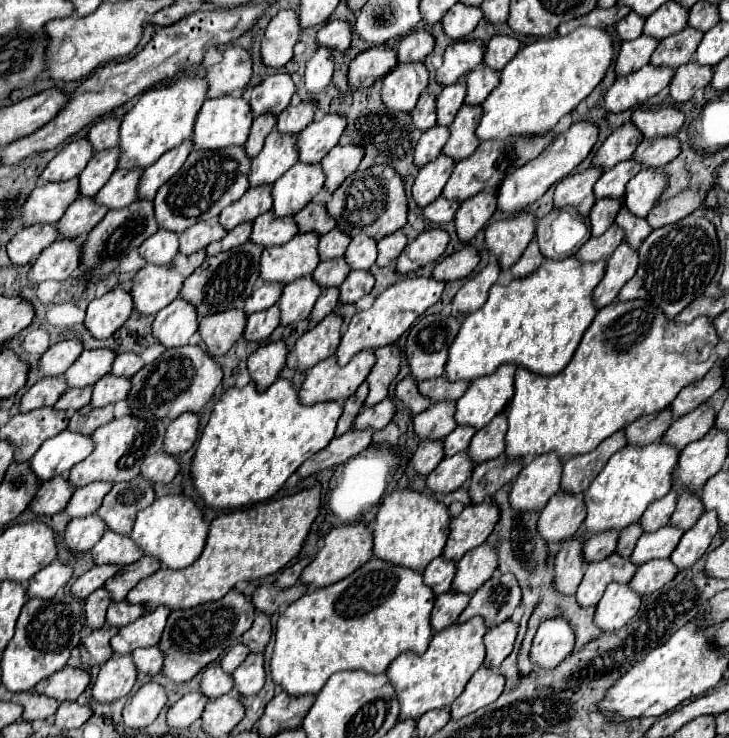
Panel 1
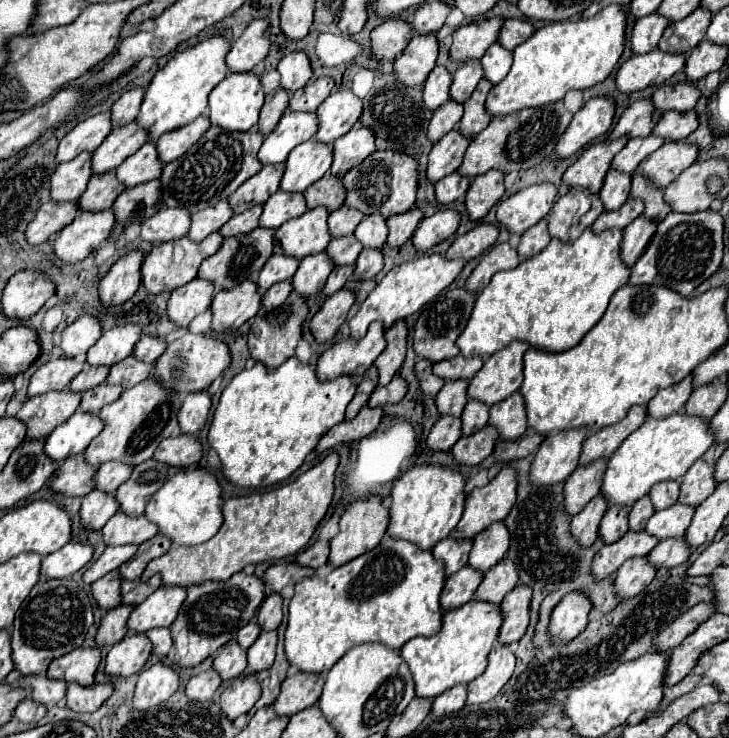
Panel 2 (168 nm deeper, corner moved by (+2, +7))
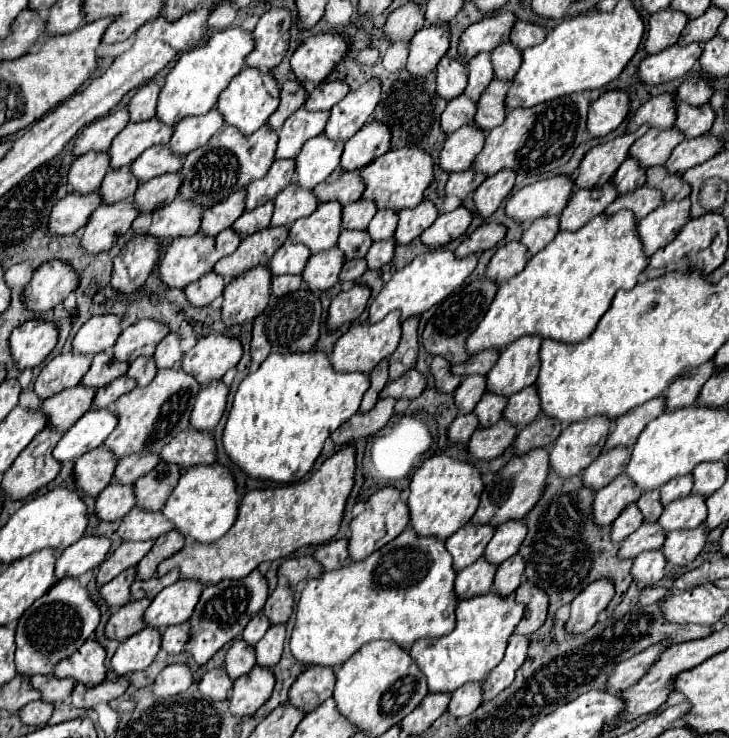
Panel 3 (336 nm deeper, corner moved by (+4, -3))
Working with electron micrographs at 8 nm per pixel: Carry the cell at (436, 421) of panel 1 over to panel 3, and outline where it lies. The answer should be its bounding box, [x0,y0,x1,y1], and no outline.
[455,376,485,414]

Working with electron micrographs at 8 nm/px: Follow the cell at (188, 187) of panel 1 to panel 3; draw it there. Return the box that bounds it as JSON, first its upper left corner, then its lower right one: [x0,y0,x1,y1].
[181,126,277,208]

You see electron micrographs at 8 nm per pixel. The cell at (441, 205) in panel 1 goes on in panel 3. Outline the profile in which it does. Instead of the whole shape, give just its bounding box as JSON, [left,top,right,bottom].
[445,168,485,200]

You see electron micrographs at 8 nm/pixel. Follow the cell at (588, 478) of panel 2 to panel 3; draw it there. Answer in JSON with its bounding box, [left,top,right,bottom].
[583,446,631,490]

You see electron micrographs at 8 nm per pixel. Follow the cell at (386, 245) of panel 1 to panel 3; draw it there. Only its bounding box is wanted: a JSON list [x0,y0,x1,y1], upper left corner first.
[397,200,439,244]

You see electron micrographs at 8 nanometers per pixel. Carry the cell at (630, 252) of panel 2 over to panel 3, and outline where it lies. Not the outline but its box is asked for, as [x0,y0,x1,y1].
[637,198,689,256]

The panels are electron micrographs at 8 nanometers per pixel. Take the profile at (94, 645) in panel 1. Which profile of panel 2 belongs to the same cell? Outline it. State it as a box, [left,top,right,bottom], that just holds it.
[95,606,131,648]

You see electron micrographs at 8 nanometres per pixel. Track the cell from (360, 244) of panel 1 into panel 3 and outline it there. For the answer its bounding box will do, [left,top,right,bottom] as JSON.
[367,210,399,240]

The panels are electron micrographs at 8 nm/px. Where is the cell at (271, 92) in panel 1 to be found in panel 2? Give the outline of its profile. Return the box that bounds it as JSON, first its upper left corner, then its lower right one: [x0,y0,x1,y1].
[277,52,311,94]

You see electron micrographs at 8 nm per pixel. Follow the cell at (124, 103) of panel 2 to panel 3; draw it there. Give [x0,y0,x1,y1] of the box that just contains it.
[129,82,161,122]

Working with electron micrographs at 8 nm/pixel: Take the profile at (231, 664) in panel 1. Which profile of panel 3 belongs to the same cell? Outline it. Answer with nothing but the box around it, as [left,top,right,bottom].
[243,612,271,644]

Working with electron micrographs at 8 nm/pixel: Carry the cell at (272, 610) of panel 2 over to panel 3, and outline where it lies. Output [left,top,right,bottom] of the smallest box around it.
[263,584,293,624]

